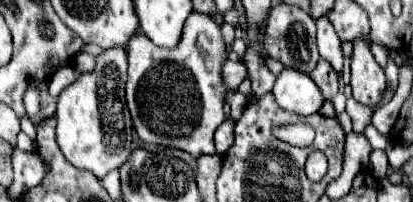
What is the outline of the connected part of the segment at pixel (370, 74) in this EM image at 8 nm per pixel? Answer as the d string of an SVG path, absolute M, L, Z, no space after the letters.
M357 38L353 42L351 88L353 98L367 106L373 106L385 92L383 68L375 62L371 54L371 42L367 42L365 38Z

